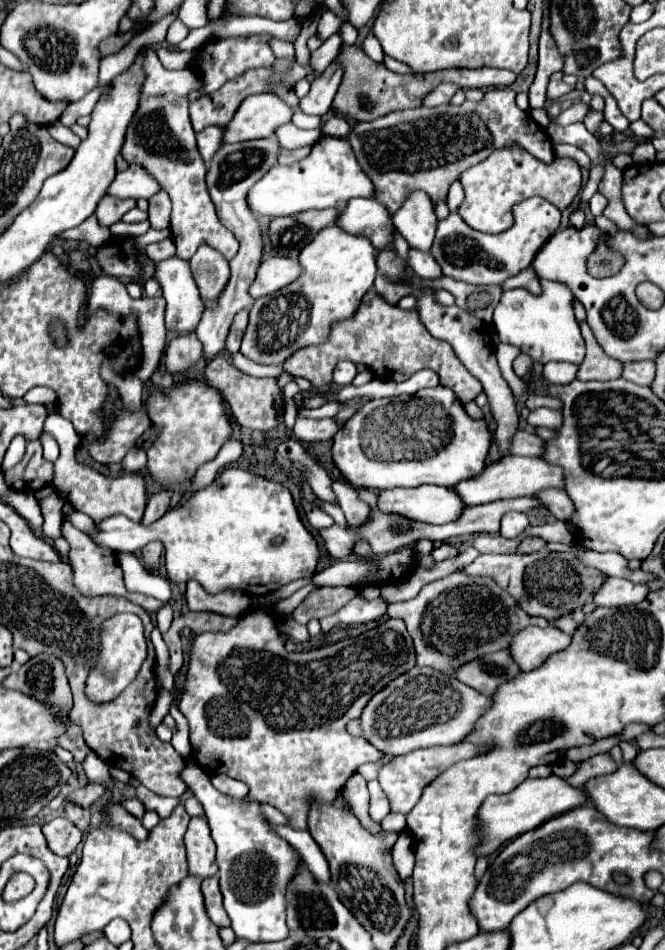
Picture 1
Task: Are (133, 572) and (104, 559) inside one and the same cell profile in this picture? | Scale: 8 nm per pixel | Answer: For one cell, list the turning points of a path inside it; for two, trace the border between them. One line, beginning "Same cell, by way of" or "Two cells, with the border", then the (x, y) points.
Two cells, with the border (115, 552), (120, 567), (124, 572), (127, 590), (155, 597), (163, 601), (163, 604)

